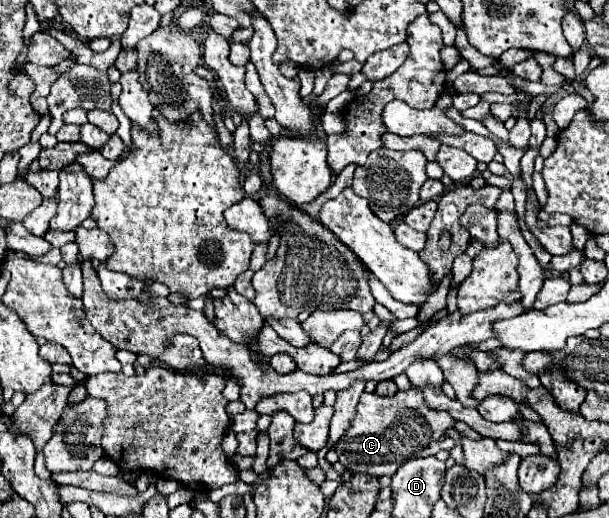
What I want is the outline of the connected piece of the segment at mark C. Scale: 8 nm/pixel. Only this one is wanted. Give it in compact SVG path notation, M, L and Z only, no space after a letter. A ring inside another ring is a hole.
M410 389L406 393L398 391L394 397L362 393L354 421L334 451L338 453L338 461L350 471L368 473L372 477L394 475L408 459L436 455L440 451L438 443L450 427L454 427L454 419L446 411L428 409L418 389Z

